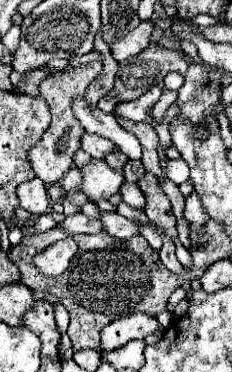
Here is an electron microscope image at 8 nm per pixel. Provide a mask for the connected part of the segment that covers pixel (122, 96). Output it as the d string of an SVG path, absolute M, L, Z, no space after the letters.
M152 42L139 55L120 62L114 84L118 102L130 102L140 98L152 88L152 84L158 84L168 72L174 70L184 74L186 68L188 62L182 52L168 50Z

